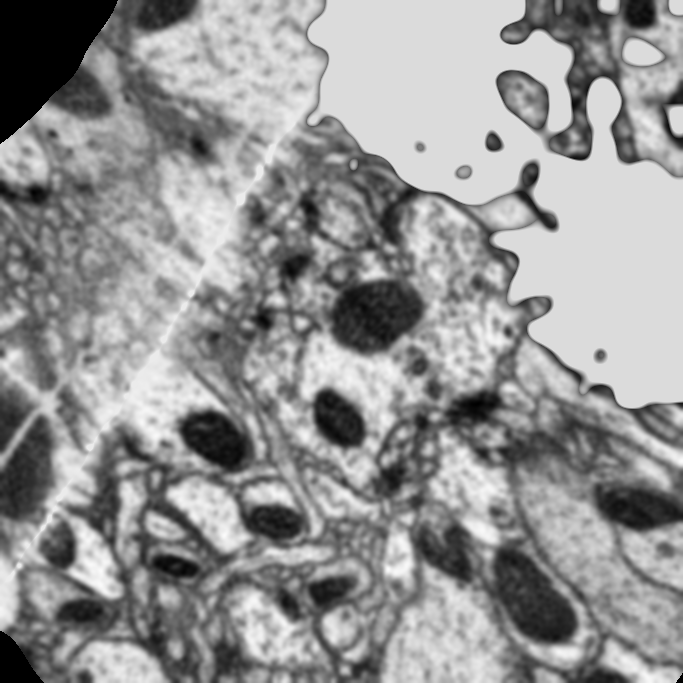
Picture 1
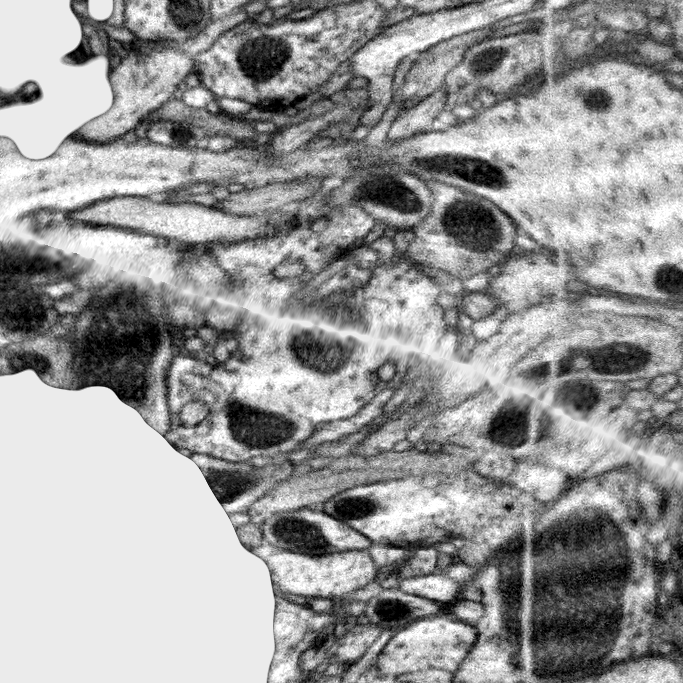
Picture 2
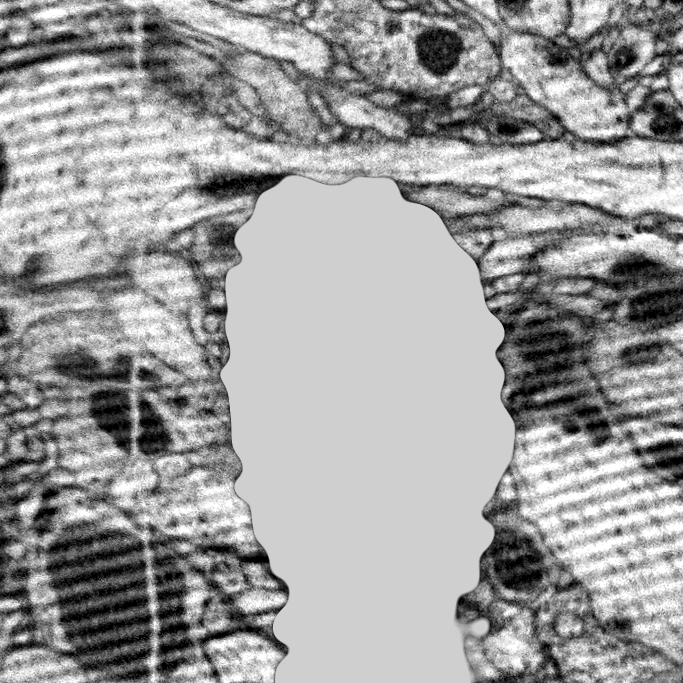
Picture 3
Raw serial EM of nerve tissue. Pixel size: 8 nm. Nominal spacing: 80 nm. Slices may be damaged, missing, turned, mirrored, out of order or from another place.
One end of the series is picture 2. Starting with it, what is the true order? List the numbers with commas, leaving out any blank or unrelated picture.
2, 3, 1

